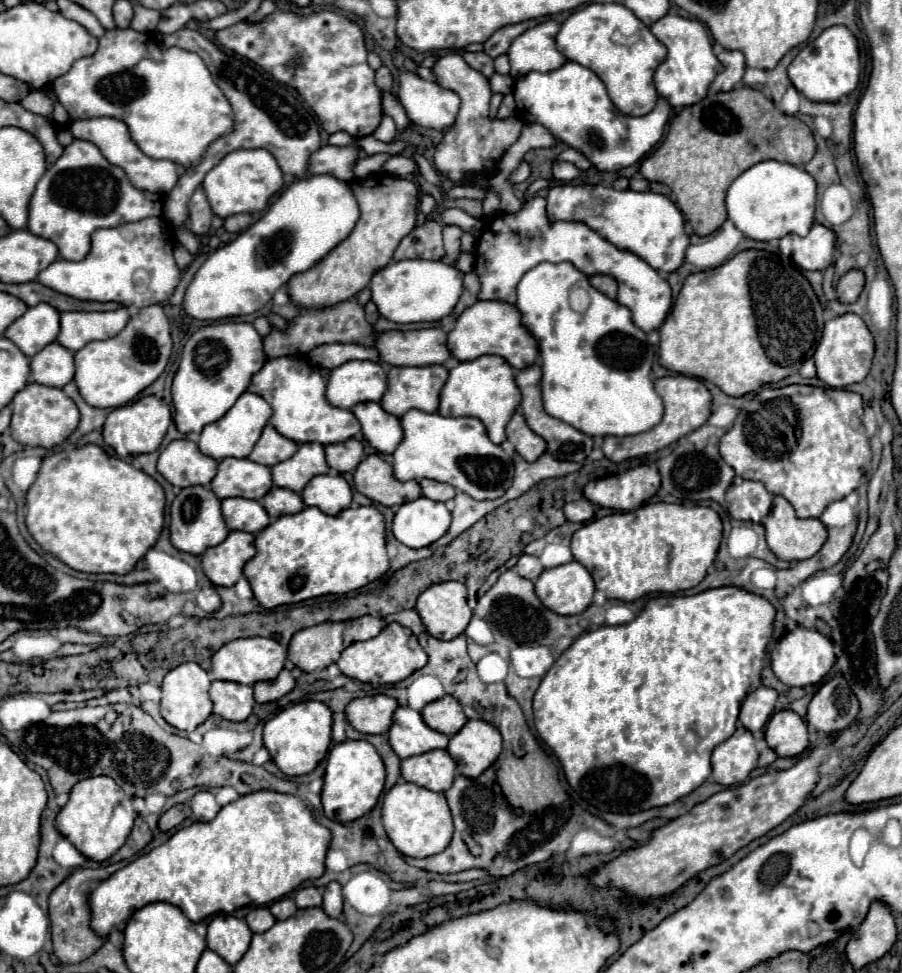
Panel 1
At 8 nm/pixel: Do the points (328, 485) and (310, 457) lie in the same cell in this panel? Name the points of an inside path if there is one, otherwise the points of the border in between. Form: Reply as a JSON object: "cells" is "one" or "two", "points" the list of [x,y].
{"cells":"two","points":[[301,494],[302,490],[304,490],[304,488],[308,485],[308,482],[312,480],[312,478],[315,478],[319,475],[329,474]]}

